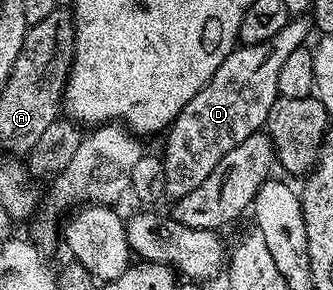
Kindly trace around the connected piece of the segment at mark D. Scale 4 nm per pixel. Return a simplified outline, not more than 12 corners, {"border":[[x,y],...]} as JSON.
{"border":[[295,16],[232,50],[161,149],[165,195],[193,192],[264,129],[277,75],[308,41]]}

